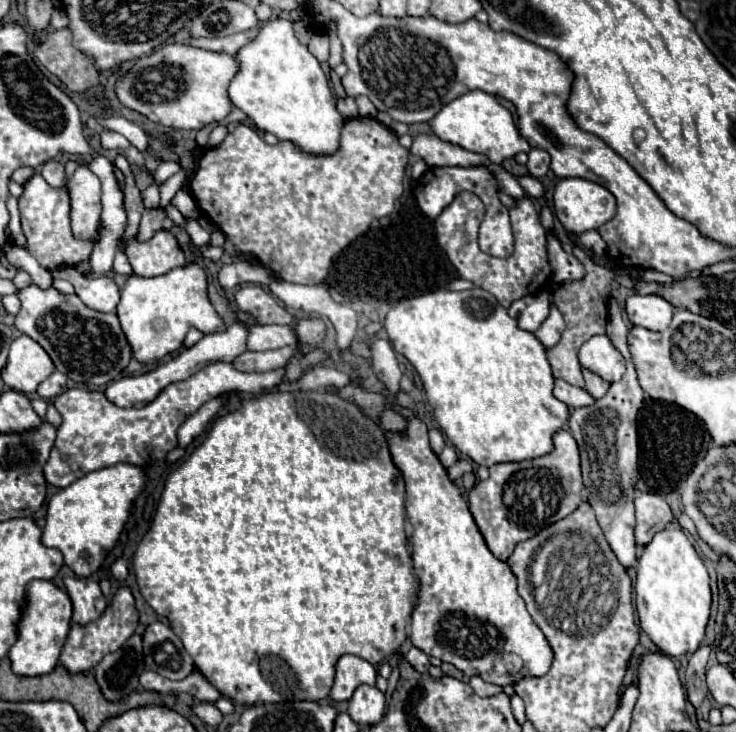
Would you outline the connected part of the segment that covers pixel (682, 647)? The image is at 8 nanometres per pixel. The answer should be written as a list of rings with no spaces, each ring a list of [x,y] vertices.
[[[674,526],[664,528],[644,548],[638,560],[636,612],[642,630],[652,638],[658,650],[668,656],[696,652],[706,636],[710,606],[712,592],[704,562],[698,558],[682,530],[676,530]]]

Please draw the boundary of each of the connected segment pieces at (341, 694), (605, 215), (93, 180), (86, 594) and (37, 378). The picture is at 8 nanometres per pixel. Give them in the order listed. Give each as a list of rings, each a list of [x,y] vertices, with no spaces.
[[[340,656],[336,662],[336,676],[334,676],[330,696],[336,702],[350,700],[350,696],[354,694],[354,690],[360,684],[374,686],[376,684],[376,668],[358,656]]]
[[[564,178],[556,184],[554,190],[554,212],[562,226],[574,234],[582,234],[586,230],[596,230],[606,224],[616,214],[616,198],[600,184],[584,180],[584,178]]]
[[[78,166],[72,178],[68,180],[68,192],[72,202],[72,232],[78,238],[96,238],[98,220],[100,220],[100,196],[102,184],[98,176],[88,166]]]
[[[64,578],[66,592],[72,600],[72,620],[76,624],[88,624],[102,616],[106,608],[106,598],[96,580],[92,578]]]
[[[22,334],[10,344],[10,356],[2,370],[2,380],[12,390],[34,394],[38,384],[42,384],[52,372],[54,364],[46,350],[30,336]]]

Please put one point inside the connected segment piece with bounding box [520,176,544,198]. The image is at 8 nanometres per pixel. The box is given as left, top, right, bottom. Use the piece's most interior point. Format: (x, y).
(532, 186)

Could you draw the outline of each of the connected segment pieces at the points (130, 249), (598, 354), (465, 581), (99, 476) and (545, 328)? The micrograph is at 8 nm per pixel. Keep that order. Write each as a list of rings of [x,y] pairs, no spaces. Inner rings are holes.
[[[158,230],[148,242],[140,242],[138,238],[120,242],[120,248],[138,276],[158,276],[186,264],[176,236],[166,230]]]
[[[592,336],[588,342],[582,344],[578,352],[580,366],[598,374],[606,382],[618,382],[626,372],[622,354],[614,348],[608,336]]]
[[[396,408],[410,420],[404,438],[390,432],[386,436],[392,460],[406,482],[406,514],[412,530],[414,576],[418,580],[418,602],[410,626],[412,644],[428,656],[454,664],[468,678],[480,676],[498,686],[516,682],[510,676],[494,674],[492,660],[498,654],[518,654],[524,660],[524,678],[546,674],[552,664],[552,648],[516,592],[512,570],[488,550],[460,490],[448,478],[438,456],[432,454],[426,424],[410,410]]]
[[[116,464],[94,470],[74,484],[56,492],[48,502],[42,544],[62,552],[64,564],[78,576],[92,576],[104,562],[104,556],[116,544],[130,514],[132,500],[146,484],[146,472],[132,464]]]
[[[552,304],[548,318],[546,318],[546,320],[542,322],[542,326],[534,332],[534,336],[536,336],[546,348],[552,348],[552,346],[560,340],[562,332],[564,332],[564,318],[562,318],[560,310]]]

